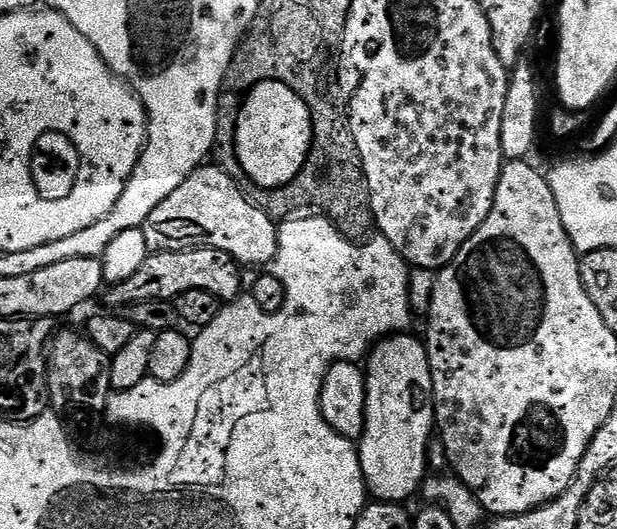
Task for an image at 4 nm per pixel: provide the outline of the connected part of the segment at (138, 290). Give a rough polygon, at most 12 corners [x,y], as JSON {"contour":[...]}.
{"contour":[[215,247],[157,251],[108,286],[108,308],[205,289],[240,298],[243,275]]}

